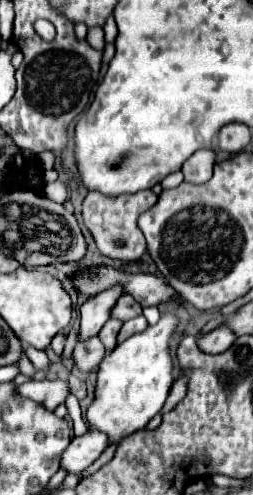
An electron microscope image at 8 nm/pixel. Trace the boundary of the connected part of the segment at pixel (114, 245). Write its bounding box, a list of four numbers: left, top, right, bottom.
[83,190,157,262]

